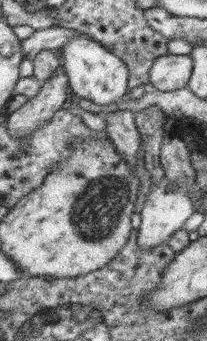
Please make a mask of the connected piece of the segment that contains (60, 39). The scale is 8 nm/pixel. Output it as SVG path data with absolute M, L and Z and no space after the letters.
M53 25L51 28L35 30L28 39L22 41L23 54L26 59L34 60L36 55L45 50L60 51L75 36L89 36L77 30Z

